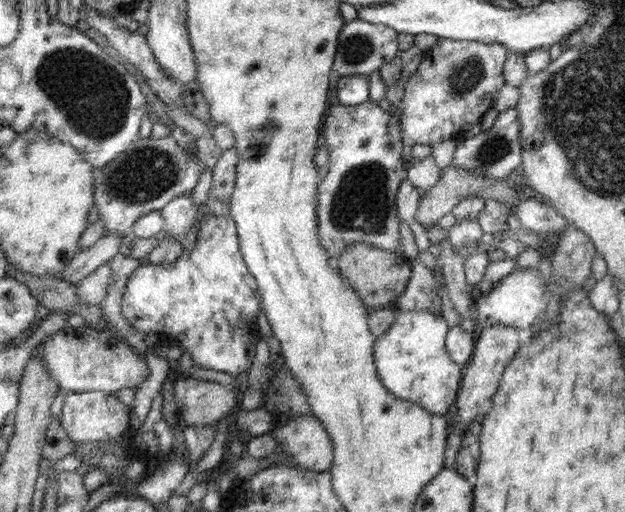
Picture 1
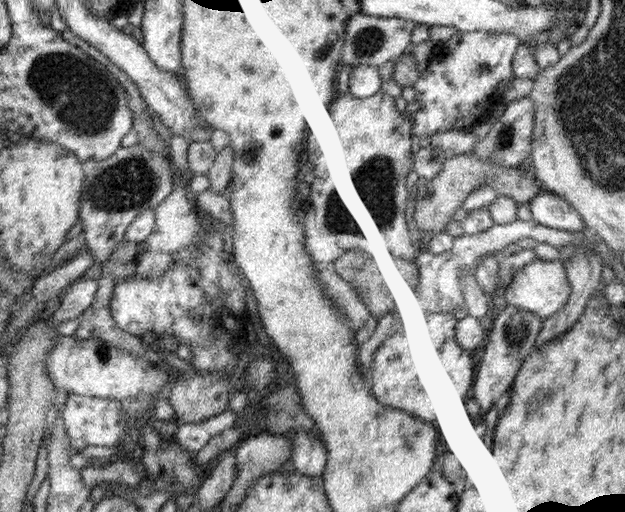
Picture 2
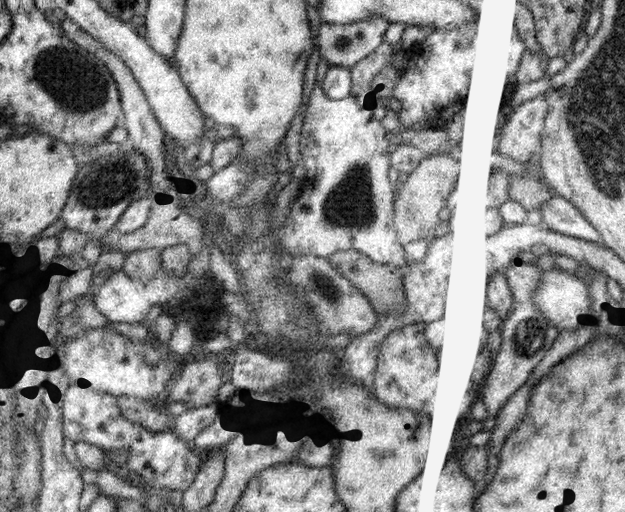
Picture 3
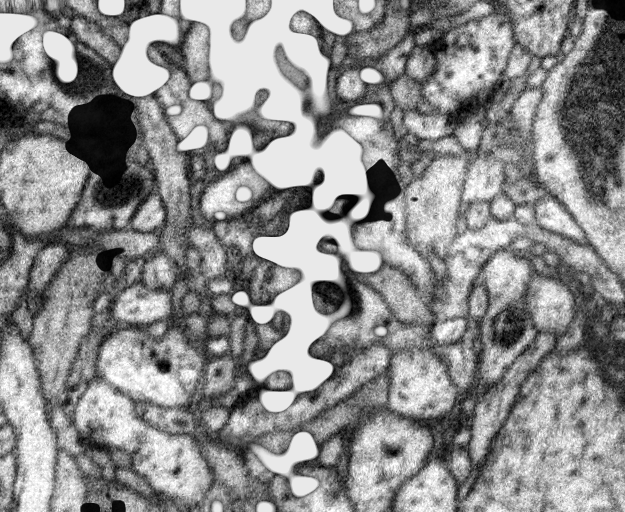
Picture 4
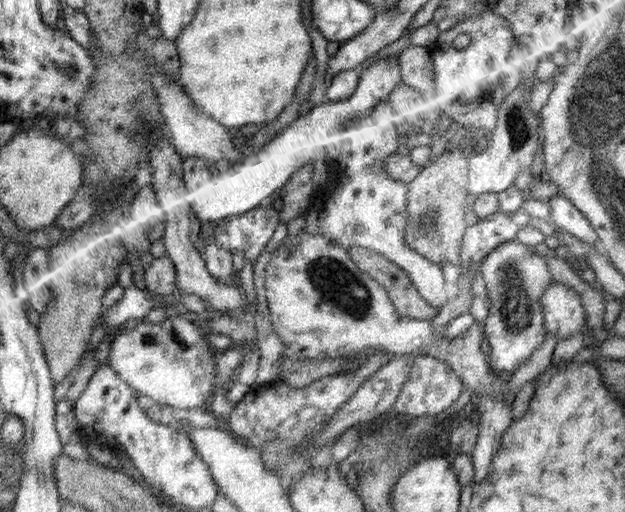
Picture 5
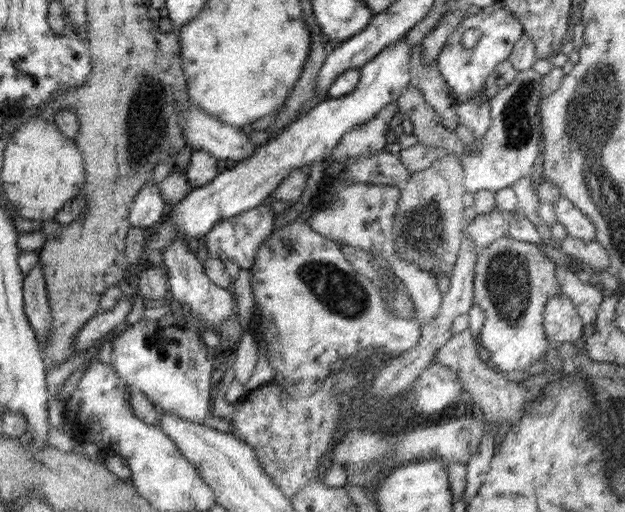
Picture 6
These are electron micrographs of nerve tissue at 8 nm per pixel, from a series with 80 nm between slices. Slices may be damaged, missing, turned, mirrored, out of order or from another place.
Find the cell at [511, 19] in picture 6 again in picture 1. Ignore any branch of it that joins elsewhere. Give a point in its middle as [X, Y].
[456, 84]

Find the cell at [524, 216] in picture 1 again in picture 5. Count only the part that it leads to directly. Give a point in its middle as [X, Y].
[565, 215]

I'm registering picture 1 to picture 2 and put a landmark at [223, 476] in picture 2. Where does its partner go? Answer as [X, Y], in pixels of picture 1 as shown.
[233, 470]

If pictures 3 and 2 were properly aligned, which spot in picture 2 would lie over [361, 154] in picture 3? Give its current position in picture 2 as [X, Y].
[382, 152]

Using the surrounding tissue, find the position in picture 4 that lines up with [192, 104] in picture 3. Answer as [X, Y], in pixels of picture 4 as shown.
[202, 105]

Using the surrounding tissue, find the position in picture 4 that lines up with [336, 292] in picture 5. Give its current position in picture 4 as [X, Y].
[331, 295]

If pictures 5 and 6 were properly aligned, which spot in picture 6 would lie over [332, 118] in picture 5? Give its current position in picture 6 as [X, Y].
[337, 115]

